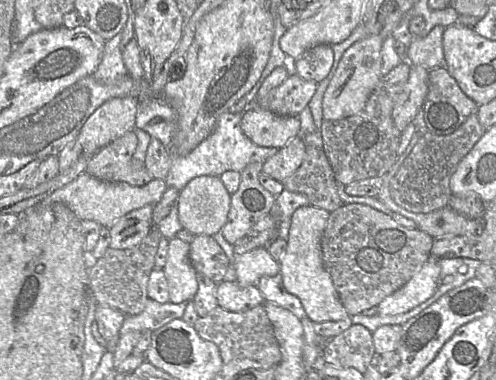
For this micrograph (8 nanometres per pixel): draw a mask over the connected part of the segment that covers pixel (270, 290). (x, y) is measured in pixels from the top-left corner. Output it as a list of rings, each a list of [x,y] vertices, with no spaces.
[[[280,272],[272,277],[260,278],[256,286],[262,293],[266,302],[277,304],[293,313],[298,319],[306,317],[306,312],[301,301],[284,289]]]

